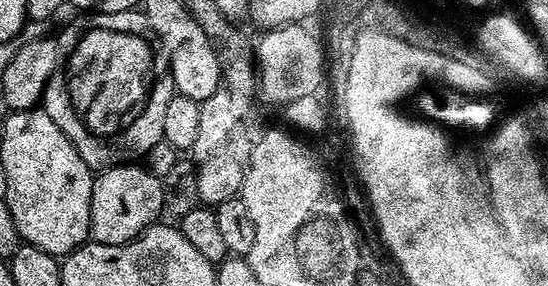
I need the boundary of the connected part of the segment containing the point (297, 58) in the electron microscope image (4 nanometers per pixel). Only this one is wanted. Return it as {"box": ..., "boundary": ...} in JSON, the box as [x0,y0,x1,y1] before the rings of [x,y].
{"box":[254,23,325,106],"boundary":[[[302,23],[283,24],[279,28],[268,28],[262,33],[263,36],[254,45],[255,63],[257,65],[257,96],[267,104],[279,104],[286,106],[297,98],[314,96],[320,90],[319,83],[325,80],[325,48],[322,43],[315,41],[315,36],[309,29],[303,28]]]}

